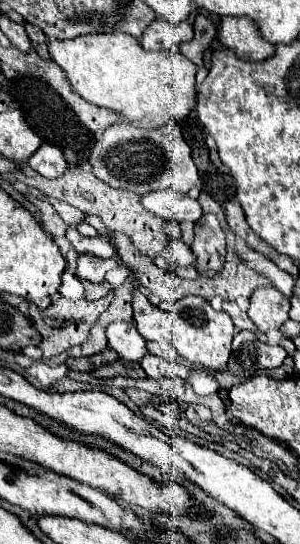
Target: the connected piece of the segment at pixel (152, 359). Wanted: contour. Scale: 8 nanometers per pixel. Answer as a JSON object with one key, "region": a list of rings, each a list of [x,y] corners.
{"region":[[[145,355],[145,357],[141,359],[141,367],[143,367],[143,371],[147,373],[147,377],[151,377],[151,379],[163,379],[163,377],[167,377],[167,367],[169,367],[169,363],[167,363],[165,359],[161,359],[161,357]]]}

